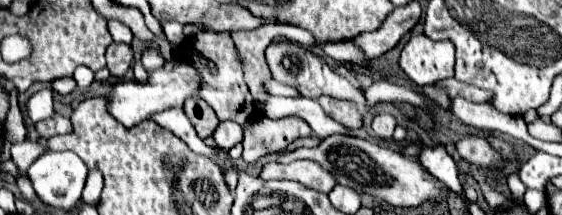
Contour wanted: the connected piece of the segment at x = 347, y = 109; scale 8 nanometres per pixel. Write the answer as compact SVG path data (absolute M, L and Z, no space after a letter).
M323 95L321 105L323 105L325 113L329 113L333 119L345 123L349 129L361 129L363 127L363 117L351 101L337 101L337 99Z

